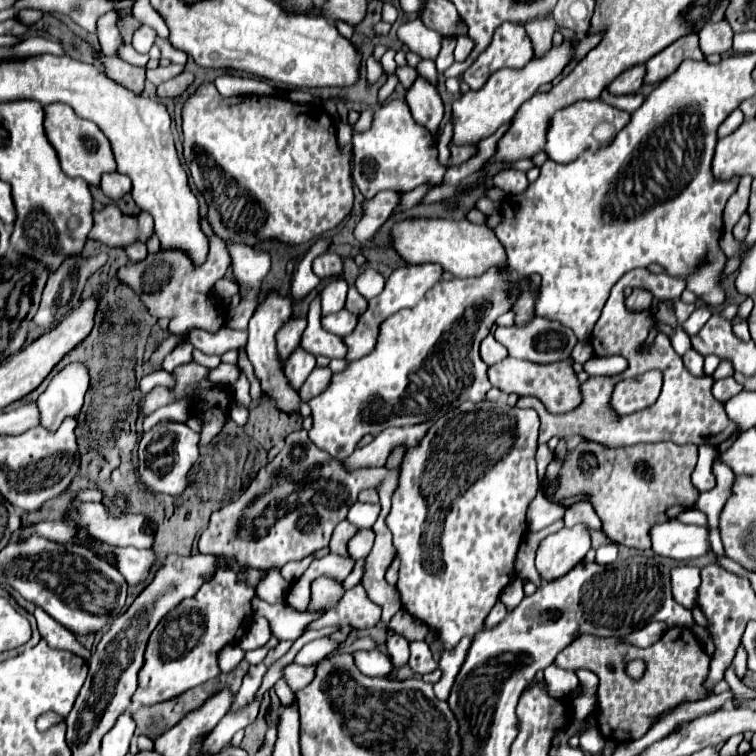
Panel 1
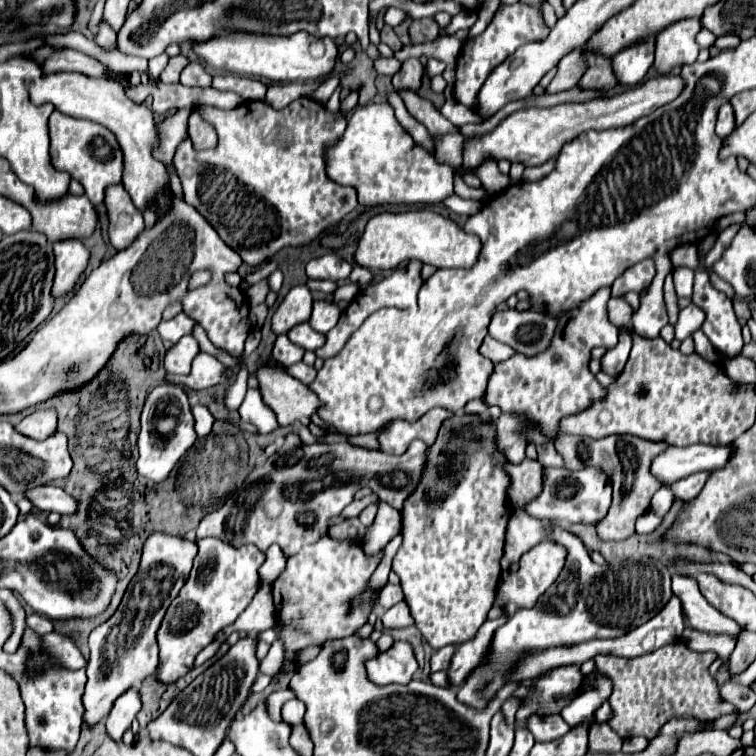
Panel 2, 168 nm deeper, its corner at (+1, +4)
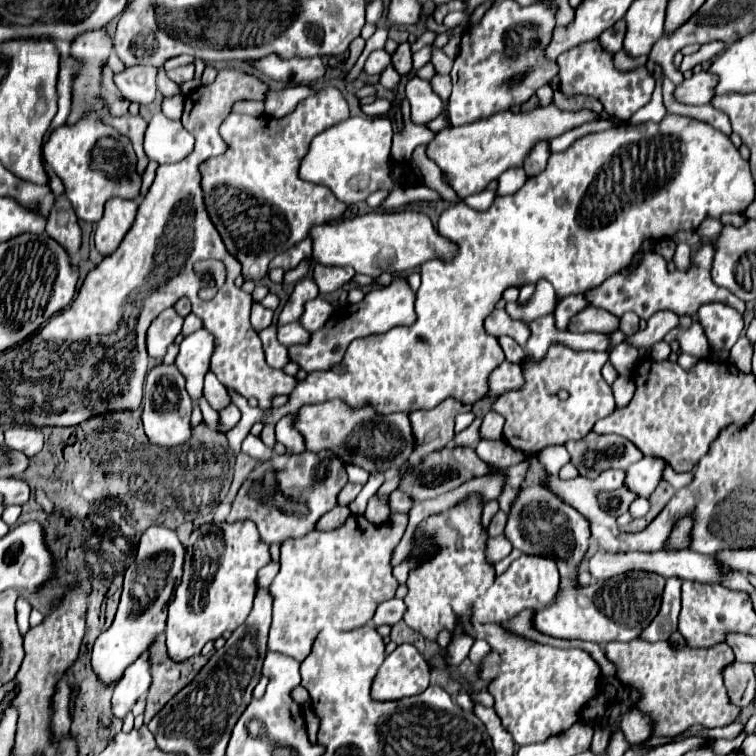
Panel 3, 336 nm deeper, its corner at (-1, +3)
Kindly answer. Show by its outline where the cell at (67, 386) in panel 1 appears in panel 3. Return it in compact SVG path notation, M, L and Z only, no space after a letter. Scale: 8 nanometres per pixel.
M9 426L5 430L5 444L13 450L23 450L35 456L43 448L43 432L35 426Z

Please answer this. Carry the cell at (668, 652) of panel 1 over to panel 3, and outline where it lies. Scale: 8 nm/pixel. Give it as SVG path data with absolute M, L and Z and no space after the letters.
M633 640L627 644L609 642L605 648L605 656L611 664L615 664L617 680L623 686L637 688L639 698L635 702L635 708L651 720L651 730L653 730L651 736L653 738L673 738L673 736L685 732L693 724L703 724L707 728L727 726L731 722L735 722L741 712L741 708L729 700L725 686L723 686L723 678L721 678L721 670L733 662L733 650L725 642L719 642L711 648L691 648L691 646L675 648L669 642L649 644L643 640Z

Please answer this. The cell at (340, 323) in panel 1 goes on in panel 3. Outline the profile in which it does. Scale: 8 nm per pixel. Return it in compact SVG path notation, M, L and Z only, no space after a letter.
M315 298L315 300L309 300L305 304L305 312L303 312L303 318L299 322L309 332L315 332L327 324L327 318L331 318L333 312L335 312L335 308L331 306L331 302L323 300L323 298Z

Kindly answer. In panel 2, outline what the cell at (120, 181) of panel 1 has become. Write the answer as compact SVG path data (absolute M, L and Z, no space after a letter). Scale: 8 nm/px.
M123 185L105 189L105 207L109 219L109 243L115 249L125 249L125 245L131 245L137 233L145 229L141 211L133 205Z

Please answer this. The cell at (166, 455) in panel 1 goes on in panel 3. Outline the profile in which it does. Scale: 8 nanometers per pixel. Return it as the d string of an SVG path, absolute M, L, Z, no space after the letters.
M159 364L149 370L145 378L145 394L143 394L143 426L149 442L159 448L173 448L191 438L191 398L185 390L185 378L175 368L175 364L165 366Z

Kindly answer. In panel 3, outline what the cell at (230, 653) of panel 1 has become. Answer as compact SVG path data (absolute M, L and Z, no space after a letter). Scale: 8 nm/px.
M151 526L141 536L137 546L137 556L125 570L123 594L121 594L115 620L111 628L99 634L93 646L91 666L103 686L115 686L123 676L123 670L127 670L131 662L147 654L151 644L165 630L167 606L183 574L183 554L185 554L185 548L177 538L175 530L169 530L163 526Z

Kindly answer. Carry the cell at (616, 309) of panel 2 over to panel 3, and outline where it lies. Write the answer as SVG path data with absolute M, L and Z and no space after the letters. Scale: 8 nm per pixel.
M595 306L581 310L569 322L571 332L613 332L617 328L619 328L619 318L615 318L615 314L607 314L607 310L599 310Z

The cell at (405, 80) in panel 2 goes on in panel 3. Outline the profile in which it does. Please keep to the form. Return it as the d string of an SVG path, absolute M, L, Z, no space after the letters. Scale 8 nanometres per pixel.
M403 42L399 44L397 52L393 54L393 66L401 76L407 76L413 72L413 60L411 60L411 44Z

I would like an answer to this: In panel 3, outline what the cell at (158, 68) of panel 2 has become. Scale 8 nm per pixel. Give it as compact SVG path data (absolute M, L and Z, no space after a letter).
M159 68L157 90L159 90L163 96L171 96L171 94L177 94L177 92L179 92L179 84L171 82L171 80L165 76L165 68Z

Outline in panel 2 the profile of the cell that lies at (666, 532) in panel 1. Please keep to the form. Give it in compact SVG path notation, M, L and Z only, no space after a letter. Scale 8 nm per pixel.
M643 513L643 515L637 519L637 523L635 523L635 531L637 531L637 533L649 533L649 531L653 531L659 523L661 523L661 517L657 517L657 515L653 515L653 513Z

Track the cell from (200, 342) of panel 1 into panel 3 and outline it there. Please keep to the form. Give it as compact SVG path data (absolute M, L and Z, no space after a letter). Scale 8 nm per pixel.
M163 310L149 326L147 330L147 352L151 358L163 358L167 352L167 346L181 334L183 318L173 310Z

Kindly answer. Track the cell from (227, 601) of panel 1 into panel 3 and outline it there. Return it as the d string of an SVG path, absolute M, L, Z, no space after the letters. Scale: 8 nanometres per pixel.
M217 522L217 524L205 524L197 532L191 534L191 540L187 544L187 556L185 556L185 572L181 584L175 588L175 596L169 606L169 618L167 618L167 652L169 658L175 662L183 662L191 656L201 654L201 648L213 640L223 636L223 632L233 632L239 628L247 614L251 612L251 602L255 598L257 590L257 572L269 562L269 546L261 542L259 532L253 522Z

